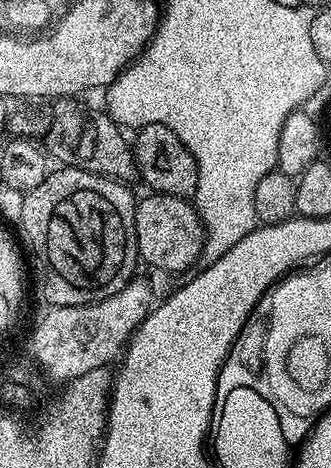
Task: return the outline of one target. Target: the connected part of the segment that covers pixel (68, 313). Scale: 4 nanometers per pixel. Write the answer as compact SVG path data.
M133 279L122 287L119 297L113 297L111 301L105 299L104 305L92 304L92 309L59 306L58 311L43 314L43 325L34 325L36 335L30 339L30 344L49 372L67 382L86 375L86 371L94 367L111 366L153 308L151 287L144 281Z

